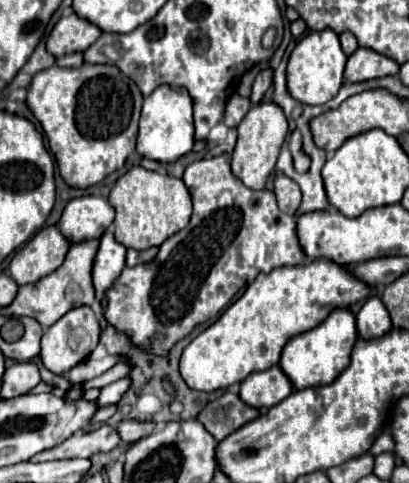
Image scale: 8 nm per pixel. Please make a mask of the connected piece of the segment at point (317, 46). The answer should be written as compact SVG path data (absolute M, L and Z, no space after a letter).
M331 29L311 31L295 45L295 49L289 57L287 89L289 89L291 97L295 97L297 101L307 103L307 105L327 103L331 97L335 97L335 93L339 91L339 87L343 83L345 63L347 63L347 55L343 53L339 35L335 31L331 31Z

